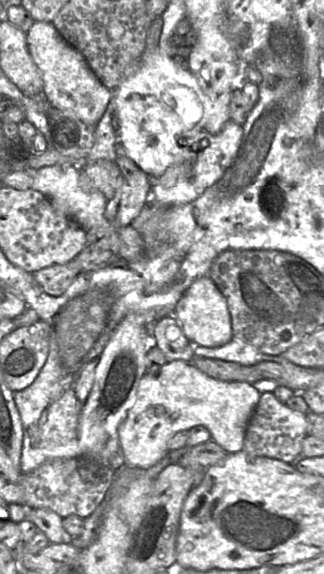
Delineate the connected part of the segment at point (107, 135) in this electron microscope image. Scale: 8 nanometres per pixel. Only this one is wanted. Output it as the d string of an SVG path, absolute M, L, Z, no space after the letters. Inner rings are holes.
M111 98L104 116L96 125L94 145L84 160L84 164L102 160L116 160L118 136L114 128L116 130L116 109L115 100Z

